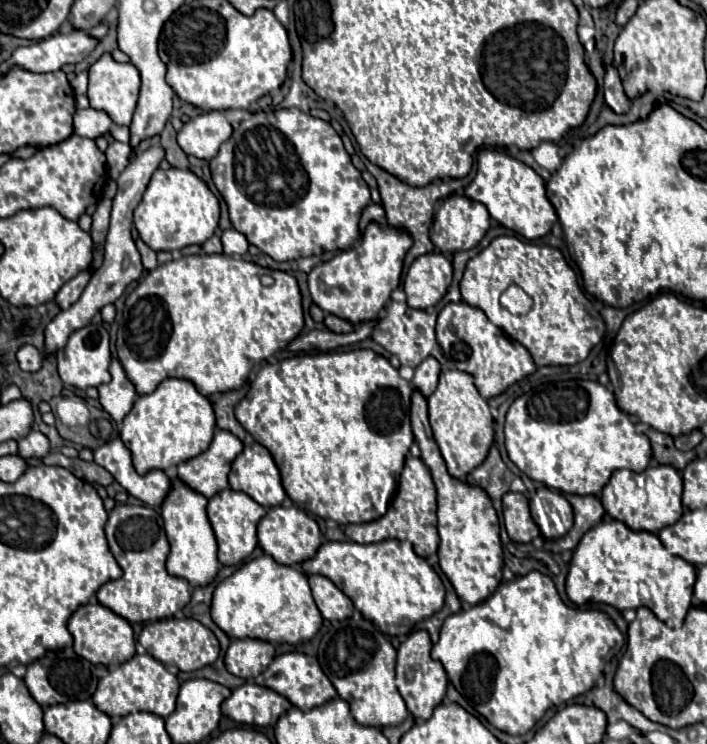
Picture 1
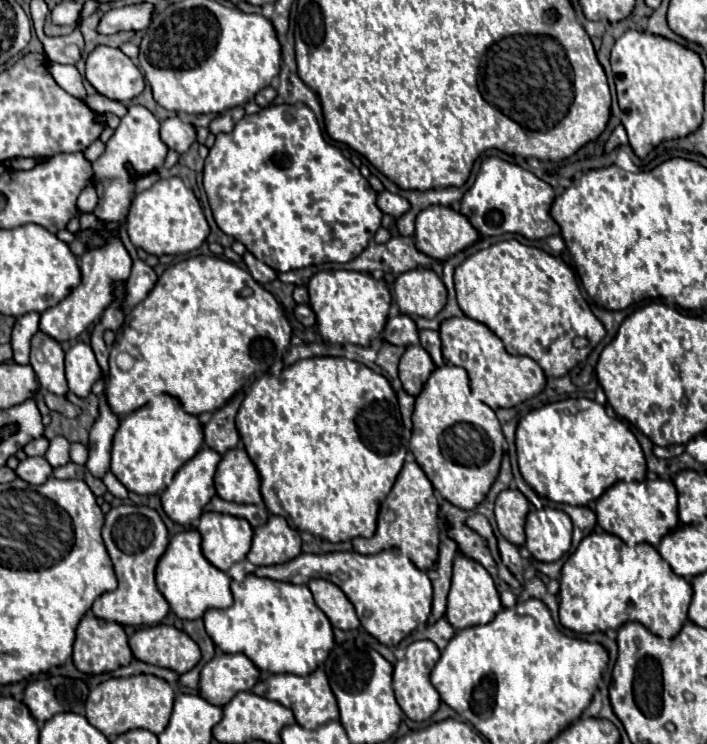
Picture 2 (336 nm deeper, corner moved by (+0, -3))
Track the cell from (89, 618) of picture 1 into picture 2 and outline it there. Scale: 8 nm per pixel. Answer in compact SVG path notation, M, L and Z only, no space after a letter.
M86 614L78 628L76 628L76 640L74 640L74 666L84 672L84 674L102 674L102 672L112 672L120 666L128 666L132 660L132 652L128 648L128 638L126 632L120 624L100 620L94 614Z

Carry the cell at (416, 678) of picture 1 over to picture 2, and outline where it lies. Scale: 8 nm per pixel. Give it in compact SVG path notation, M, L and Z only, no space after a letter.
M416 640L406 648L406 660L400 660L394 666L394 676L392 676L392 688L396 692L396 700L404 714L414 720L414 722L424 722L428 720L440 706L440 694L430 682L430 672L434 664L440 658L440 650L434 642L430 640Z

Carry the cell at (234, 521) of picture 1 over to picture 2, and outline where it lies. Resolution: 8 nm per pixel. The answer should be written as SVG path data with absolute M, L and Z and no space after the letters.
M204 512L196 524L202 536L202 554L210 564L228 572L228 568L246 558L252 542L252 526L244 518Z

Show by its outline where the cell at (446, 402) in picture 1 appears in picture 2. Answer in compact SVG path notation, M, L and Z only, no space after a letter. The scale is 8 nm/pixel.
M452 364L436 368L416 396L412 424L410 450L432 486L450 504L474 510L498 476L504 434L494 410L472 396L468 372Z

